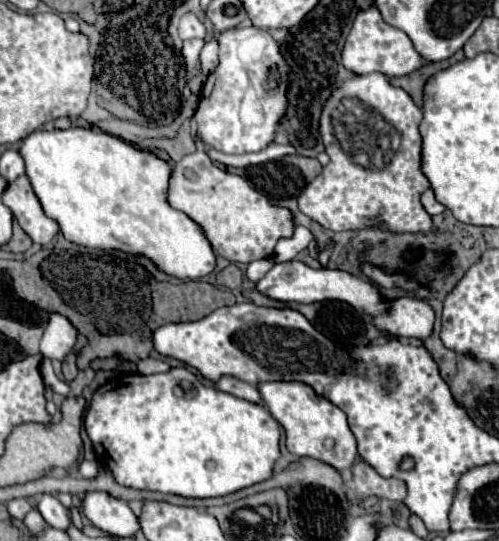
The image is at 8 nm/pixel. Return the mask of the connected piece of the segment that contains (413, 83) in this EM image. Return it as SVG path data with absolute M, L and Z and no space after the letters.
M429 63L429 65L421 67L421 69L417 69L417 71L411 73L411 75L393 77L391 83L393 83L395 87L405 89L405 91L411 95L411 99L421 107L421 105L423 105L423 87L425 87L427 79L429 79L433 73L437 73L439 69L443 69L441 63Z

